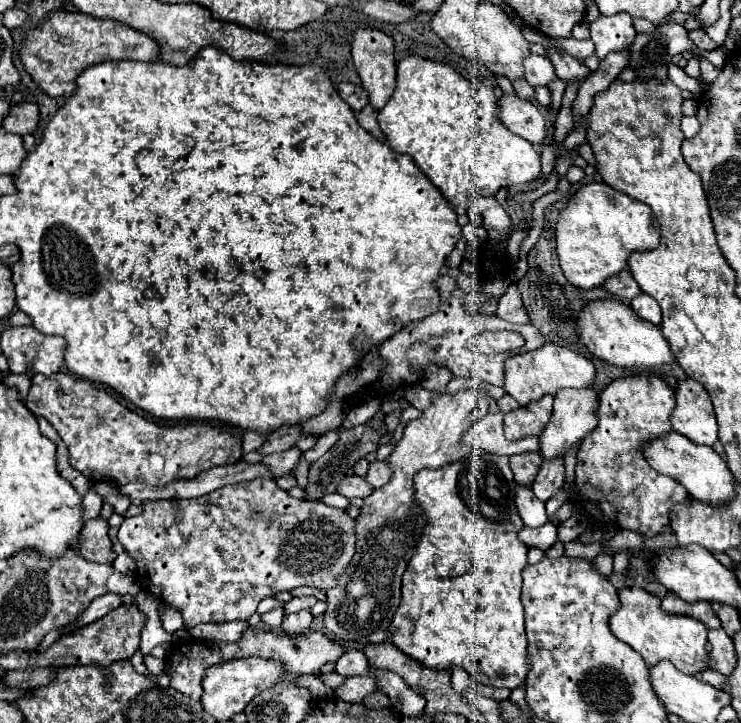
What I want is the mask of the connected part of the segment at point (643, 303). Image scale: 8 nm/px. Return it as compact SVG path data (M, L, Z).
M648 294L636 296L636 298L632 300L632 308L634 308L634 312L636 312L640 318L644 318L644 320L656 324L656 326L658 326L660 320L662 320L662 312L660 312L658 302L656 302L652 296L648 296Z

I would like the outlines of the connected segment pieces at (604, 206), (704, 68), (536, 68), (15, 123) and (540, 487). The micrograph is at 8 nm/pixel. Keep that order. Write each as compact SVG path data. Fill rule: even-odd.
M604 182L584 184L578 192L574 192L568 204L560 210L556 222L556 252L560 260L560 268L564 276L578 288L594 288L600 286L608 276L620 272L628 264L628 254L632 250L652 250L660 240L658 228L652 222L650 208L614 188L608 188Z
M697 57L700 62L701 77L704 78L705 83L711 83L715 78L718 77L721 70L719 71L712 63L703 57Z
M528 54L524 58L524 78L530 86L546 86L554 76L554 68L546 56Z
M22 100L18 104L12 104L2 126L12 134L34 134L38 126L38 104Z
M564 458L542 460L540 472L532 484L532 492L536 494L536 498L546 502L552 494L556 494L564 484L564 474Z

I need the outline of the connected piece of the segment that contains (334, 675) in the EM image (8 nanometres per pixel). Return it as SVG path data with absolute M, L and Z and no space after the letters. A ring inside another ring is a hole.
M318 672L316 676L318 676L326 686L330 686L330 688L338 688L338 686L344 684L344 680L346 680L346 678L340 676L338 672L330 672L330 674L320 674L320 672Z

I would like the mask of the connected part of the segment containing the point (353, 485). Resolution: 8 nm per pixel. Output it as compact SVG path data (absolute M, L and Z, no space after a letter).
M346 476L346 478L340 480L340 484L336 486L336 492L342 494L342 496L346 496L346 498L356 498L356 496L366 498L366 496L372 494L372 490L374 490L374 488L372 488L364 478L360 478L360 476Z

